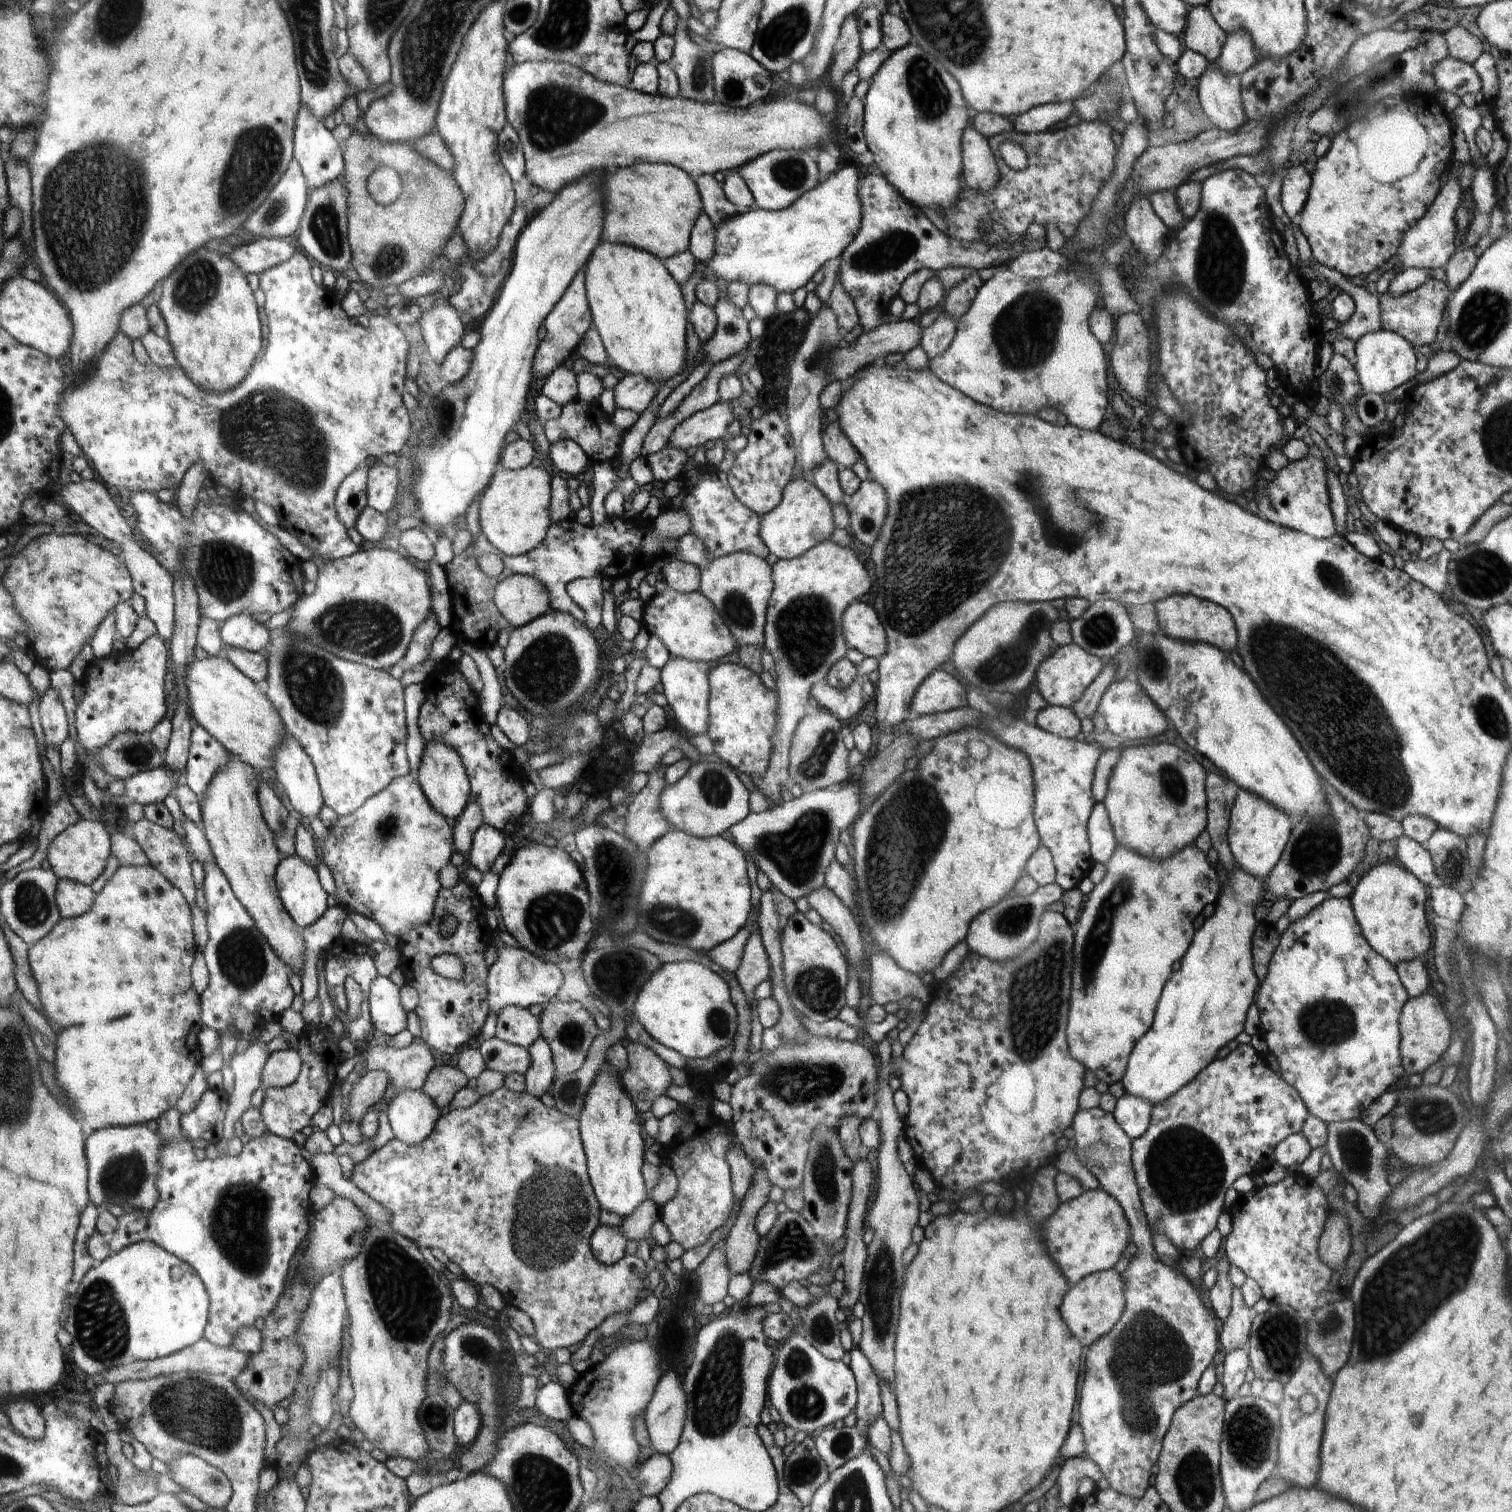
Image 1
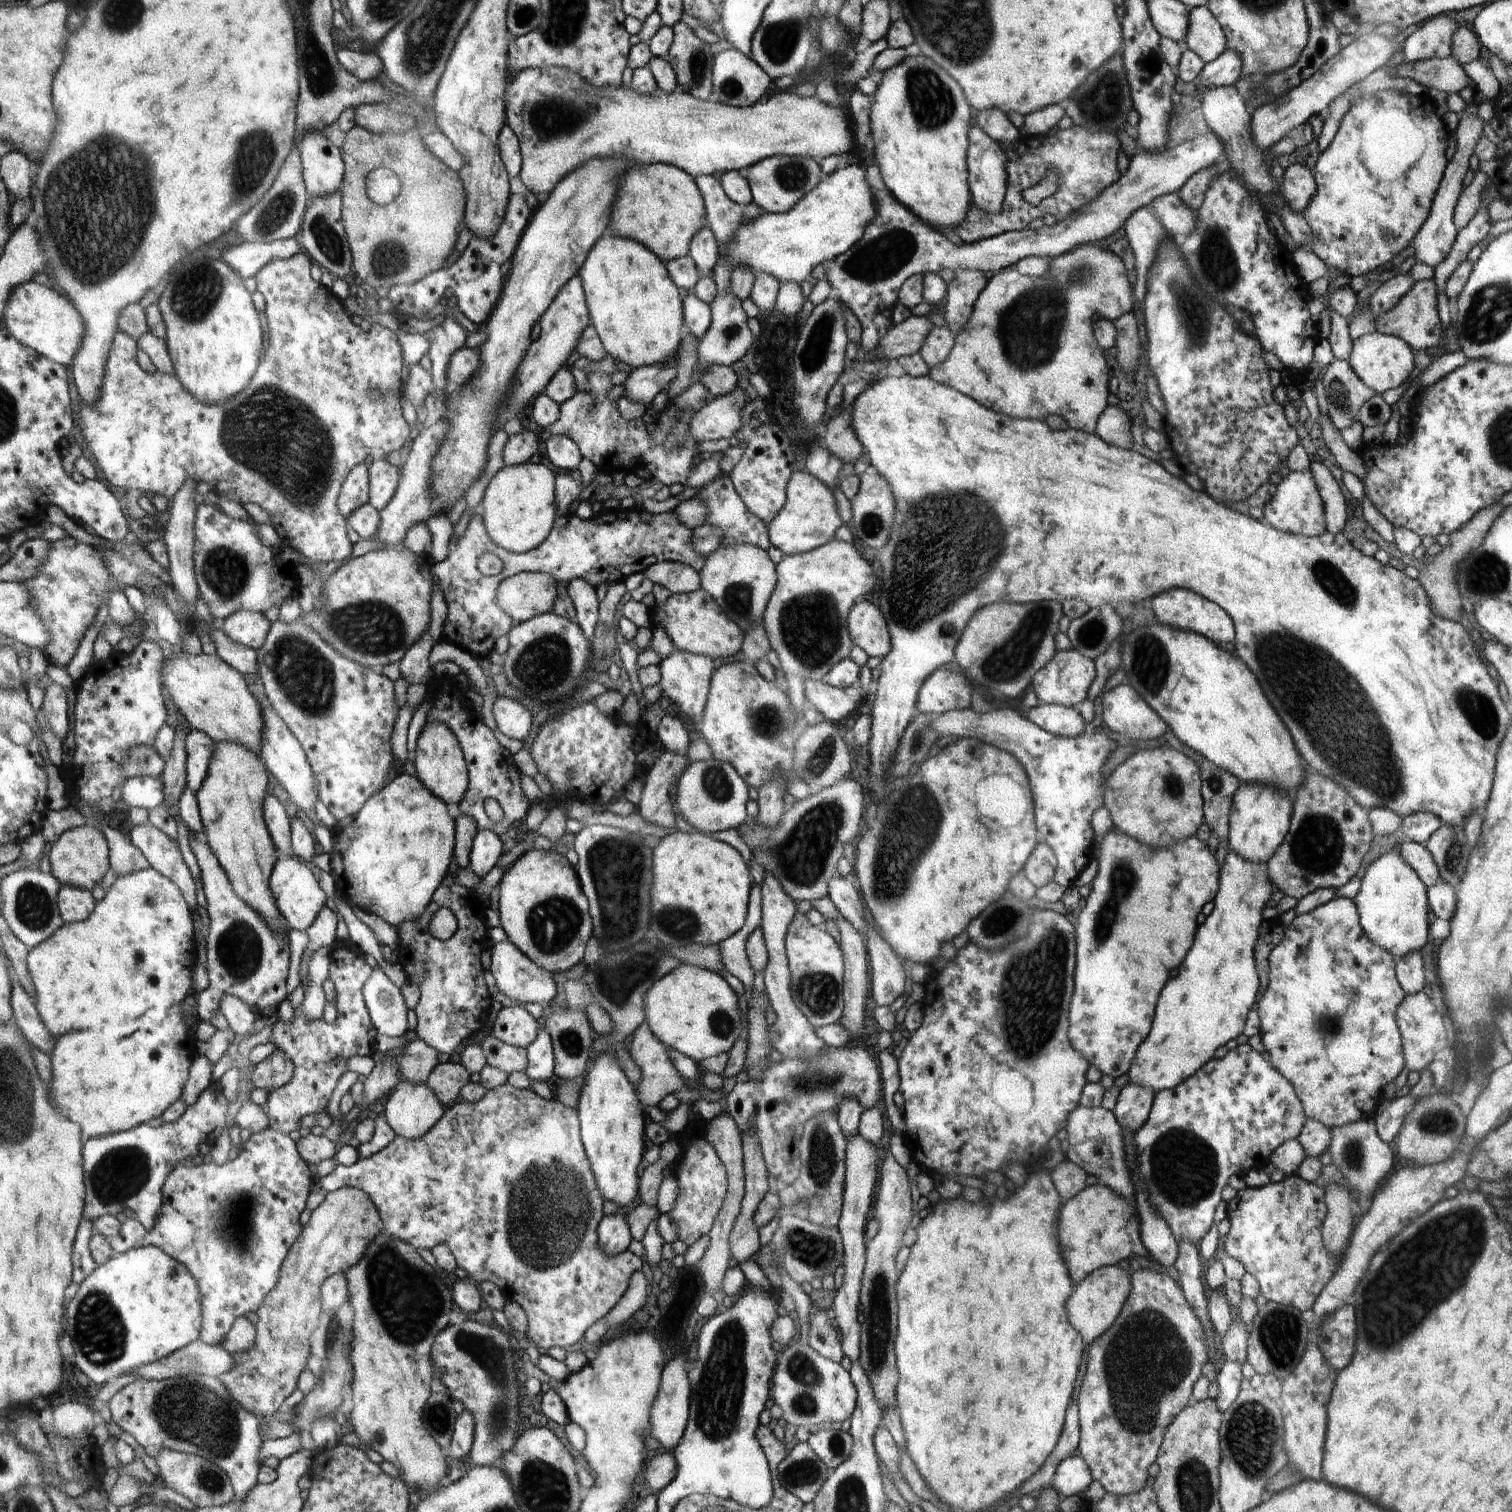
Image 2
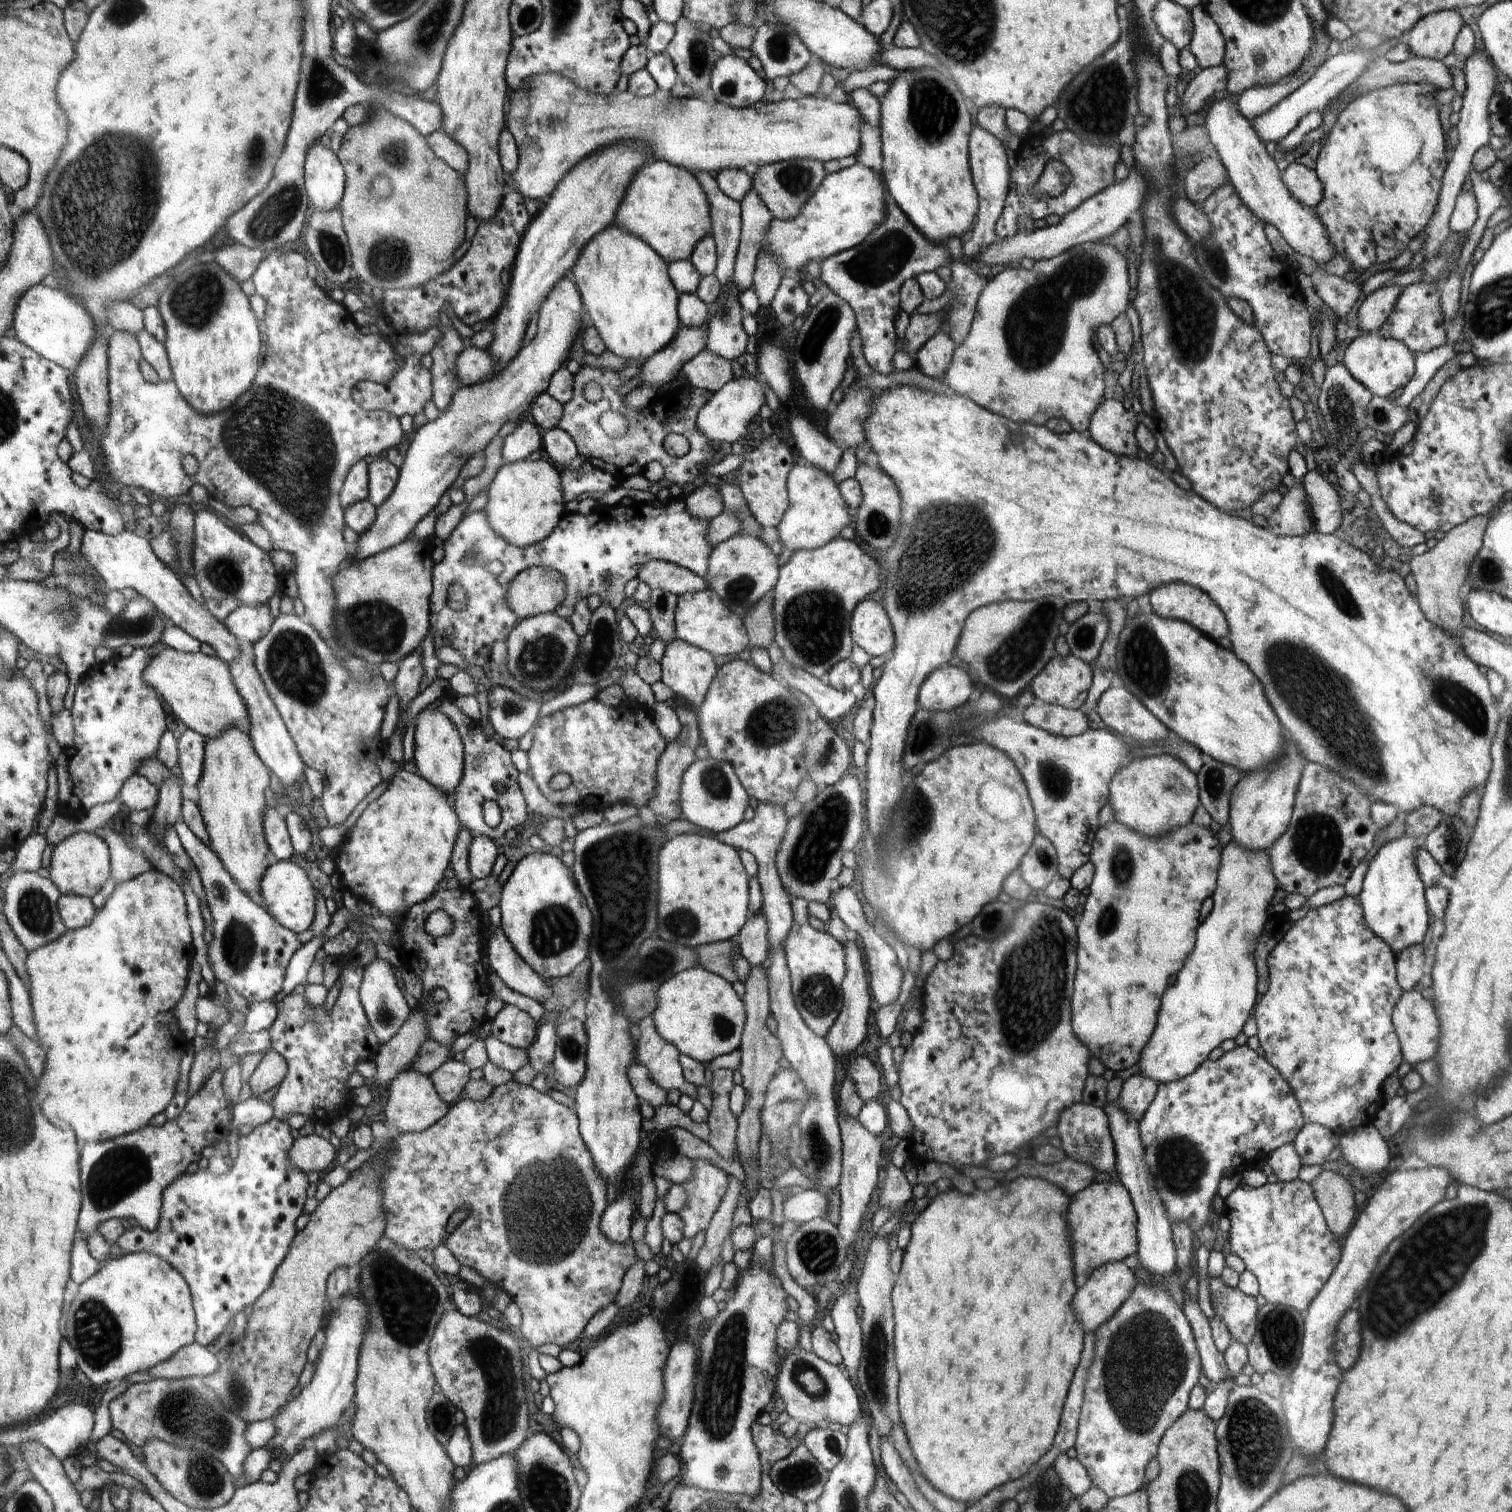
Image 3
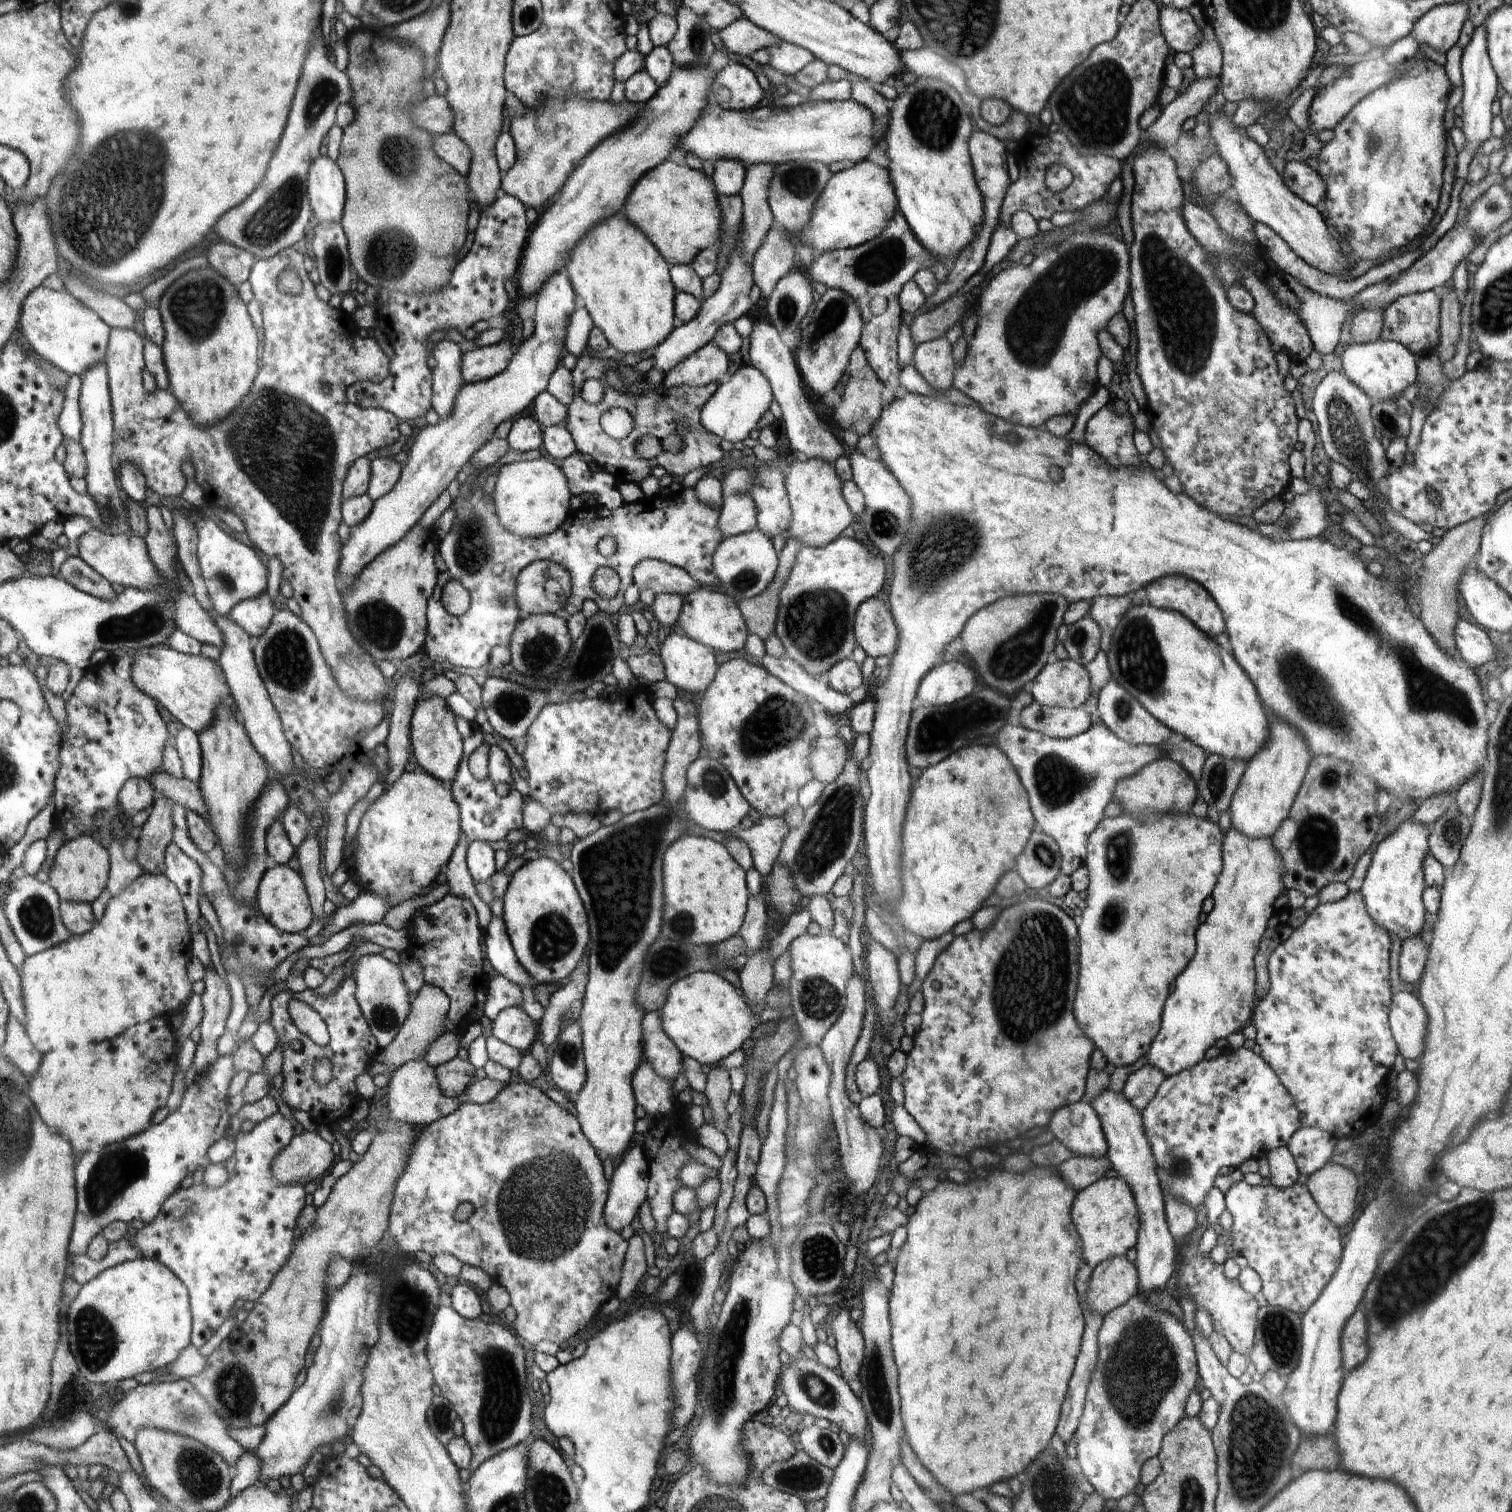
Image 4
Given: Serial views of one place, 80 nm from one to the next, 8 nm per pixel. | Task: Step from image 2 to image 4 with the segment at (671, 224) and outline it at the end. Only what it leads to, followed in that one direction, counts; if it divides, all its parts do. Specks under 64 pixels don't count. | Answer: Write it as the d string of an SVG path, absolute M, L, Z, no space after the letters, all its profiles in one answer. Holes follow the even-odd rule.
M668 158L644 175L622 210L643 229L670 265L690 265L699 252L714 248L722 234L723 211L710 178L676 158Z

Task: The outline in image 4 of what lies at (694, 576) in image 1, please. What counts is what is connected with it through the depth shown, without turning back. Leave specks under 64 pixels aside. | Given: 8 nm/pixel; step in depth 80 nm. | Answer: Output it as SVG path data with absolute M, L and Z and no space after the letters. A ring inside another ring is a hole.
M658 559L641 560L634 568L633 578L640 591L648 588L656 595L687 595L698 587L704 587L683 568Z

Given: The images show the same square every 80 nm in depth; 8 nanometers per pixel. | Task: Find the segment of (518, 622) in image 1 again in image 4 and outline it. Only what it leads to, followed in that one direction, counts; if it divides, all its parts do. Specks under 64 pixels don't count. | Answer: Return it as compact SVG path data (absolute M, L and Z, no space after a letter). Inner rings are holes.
M547 560L532 563L518 576L515 597L520 616L540 613L560 615L571 594L571 573Z

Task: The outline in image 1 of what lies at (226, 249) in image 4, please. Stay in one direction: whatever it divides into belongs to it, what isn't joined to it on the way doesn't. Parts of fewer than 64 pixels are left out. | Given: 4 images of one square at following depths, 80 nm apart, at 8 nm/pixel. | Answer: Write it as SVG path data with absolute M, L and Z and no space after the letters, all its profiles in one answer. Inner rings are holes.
M262 238L236 247L229 256L248 276L268 271L270 268L291 259L298 248L290 240L282 238Z

